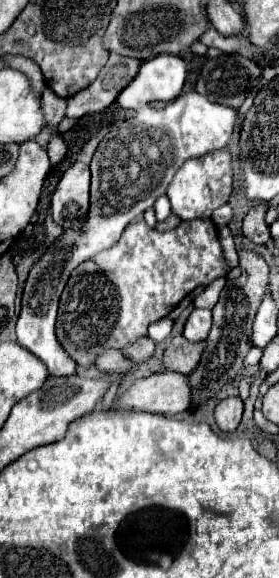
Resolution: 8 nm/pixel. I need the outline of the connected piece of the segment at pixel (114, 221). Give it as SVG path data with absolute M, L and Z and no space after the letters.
M185 92L177 100L171 100L165 108L143 108L137 112L137 116L129 120L115 122L109 130L109 134L101 140L99 148L93 154L91 160L91 206L89 216L85 220L85 228L79 230L63 230L63 234L55 240L53 246L45 250L45 254L39 258L39 262L33 264L25 290L23 290L23 302L21 302L21 314L17 320L17 342L25 346L29 352L33 352L39 360L45 362L51 376L71 376L75 372L75 360L61 348L61 342L55 334L55 320L57 320L57 306L59 296L71 276L71 272L85 260L93 258L97 252L111 248L123 234L129 222L133 222L139 214L143 214L147 208L153 206L153 202L165 194L173 174L181 168L181 164L189 158L201 158L213 150L223 148L233 132L235 126L235 110L229 106L221 106L215 102L209 102L205 96L199 96L197 92Z

